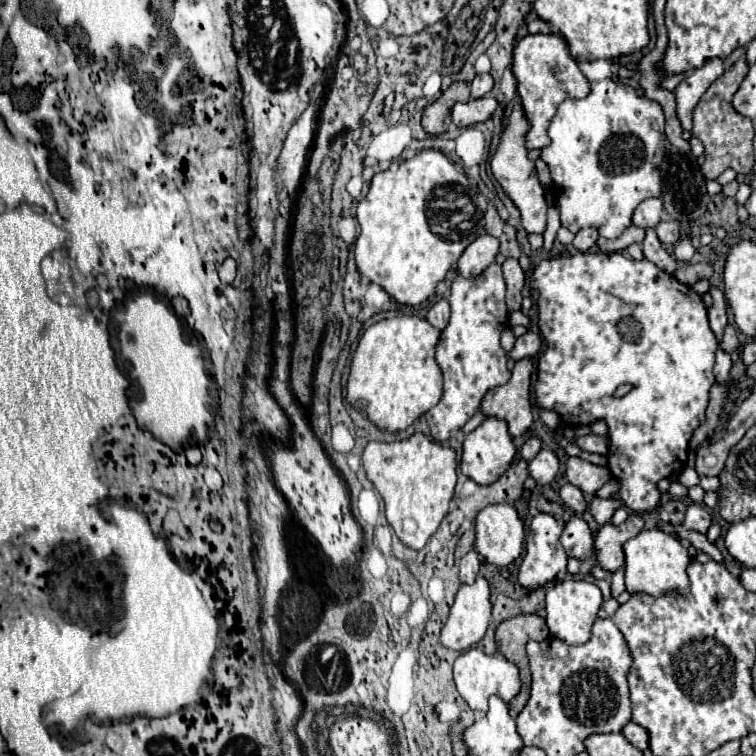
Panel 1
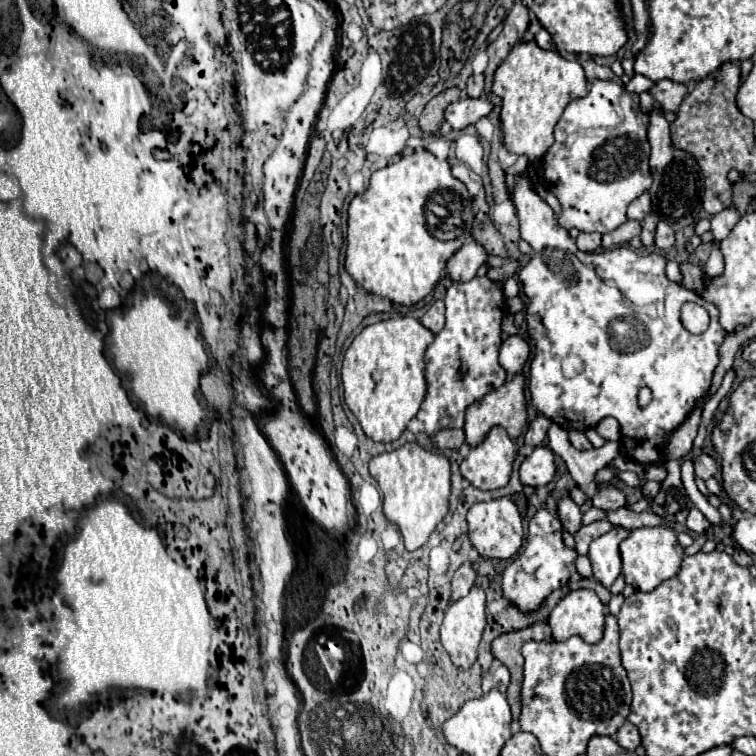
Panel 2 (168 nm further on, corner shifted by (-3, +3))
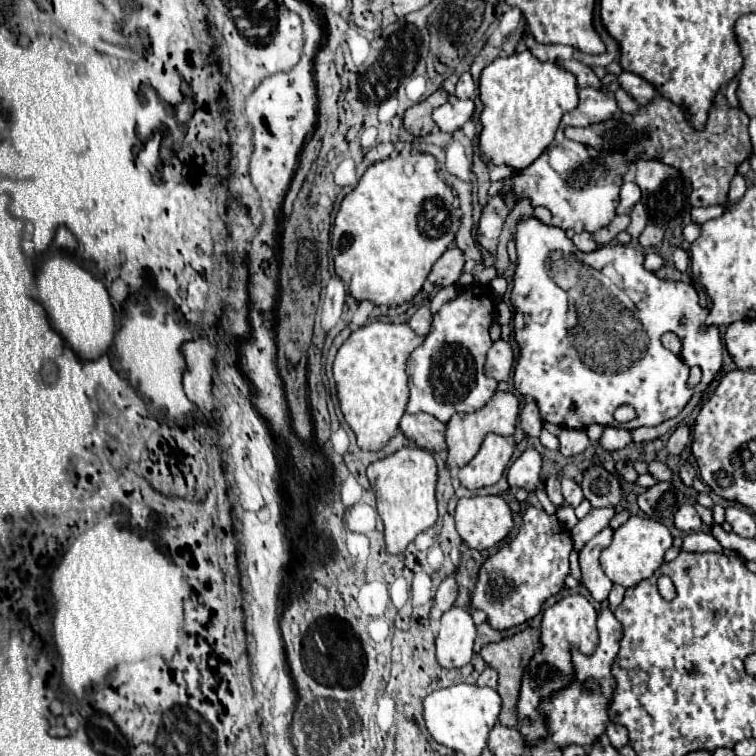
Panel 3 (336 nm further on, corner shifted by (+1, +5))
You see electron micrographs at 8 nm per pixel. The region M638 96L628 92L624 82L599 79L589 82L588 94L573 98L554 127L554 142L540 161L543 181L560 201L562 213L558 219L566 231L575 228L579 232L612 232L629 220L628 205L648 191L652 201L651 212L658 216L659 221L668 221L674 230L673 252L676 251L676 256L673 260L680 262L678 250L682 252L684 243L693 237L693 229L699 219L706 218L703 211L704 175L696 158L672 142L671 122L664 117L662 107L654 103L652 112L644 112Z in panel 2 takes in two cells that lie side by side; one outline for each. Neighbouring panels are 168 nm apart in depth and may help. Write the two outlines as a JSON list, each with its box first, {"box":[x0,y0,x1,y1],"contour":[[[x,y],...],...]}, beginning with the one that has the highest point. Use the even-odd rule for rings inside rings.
[{"box":[540,80,653,234],"contour":[[[592,80],[589,82],[589,90],[586,96],[580,98],[573,98],[571,102],[566,106],[566,109],[562,113],[560,121],[556,123],[556,127],[553,130],[554,142],[547,152],[544,154],[543,159],[540,161],[541,170],[543,170],[543,181],[546,187],[553,192],[554,196],[560,201],[562,213],[559,216],[559,224],[566,231],[570,231],[572,228],[579,230],[579,232],[600,232],[605,234],[612,232],[619,228],[624,222],[628,221],[627,208],[638,196],[647,192],[650,189],[650,185],[653,182],[651,169],[649,165],[649,156],[651,151],[651,145],[648,141],[648,128],[650,126],[650,114],[642,110],[640,106],[639,94],[628,92],[626,90],[624,82],[612,82],[612,80]]]},{"box":[648,103,706,262],"contour":[[[654,103],[650,114],[650,126],[648,128],[648,141],[651,145],[649,165],[653,182],[648,189],[650,193],[652,208],[658,216],[659,221],[668,221],[675,233],[676,256],[673,260],[680,262],[678,250],[682,252],[684,243],[693,237],[693,229],[700,218],[706,218],[703,211],[703,198],[705,193],[705,180],[698,161],[690,152],[677,148],[672,142],[671,128],[668,120],[664,117],[664,111],[660,105]]]}]

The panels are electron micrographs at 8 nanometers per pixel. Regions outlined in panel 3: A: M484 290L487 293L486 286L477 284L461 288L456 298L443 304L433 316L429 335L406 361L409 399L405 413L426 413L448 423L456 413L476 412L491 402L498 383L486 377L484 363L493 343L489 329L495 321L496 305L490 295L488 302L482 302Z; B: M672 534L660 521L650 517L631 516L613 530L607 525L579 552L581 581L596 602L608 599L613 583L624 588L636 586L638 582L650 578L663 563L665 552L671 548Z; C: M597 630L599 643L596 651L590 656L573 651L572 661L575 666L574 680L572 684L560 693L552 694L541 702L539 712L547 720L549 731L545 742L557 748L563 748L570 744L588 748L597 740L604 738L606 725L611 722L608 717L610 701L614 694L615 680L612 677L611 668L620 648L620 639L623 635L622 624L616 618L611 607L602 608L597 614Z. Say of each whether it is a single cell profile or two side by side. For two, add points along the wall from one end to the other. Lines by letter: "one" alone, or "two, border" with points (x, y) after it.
A: one
B: two, border (613, 530), (611, 540), (599, 553), (601, 569), (612, 583)
C: one

